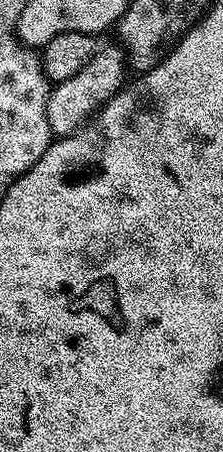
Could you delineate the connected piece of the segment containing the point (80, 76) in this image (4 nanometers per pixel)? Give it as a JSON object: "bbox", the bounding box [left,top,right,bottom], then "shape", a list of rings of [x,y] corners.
{"bbox":[49,47,129,138],"shape":[[[114,47],[115,49],[100,48],[93,55],[93,59],[89,63],[85,63],[85,67],[81,67],[81,71],[77,71],[77,75],[73,75],[73,79],[65,79],[58,82],[52,88],[49,95],[49,127],[52,134],[56,138],[68,137],[70,133],[75,133],[77,130],[83,128],[105,104],[113,94],[118,93],[125,84],[123,76],[129,73],[129,66],[125,60],[125,54],[122,48]]]}

